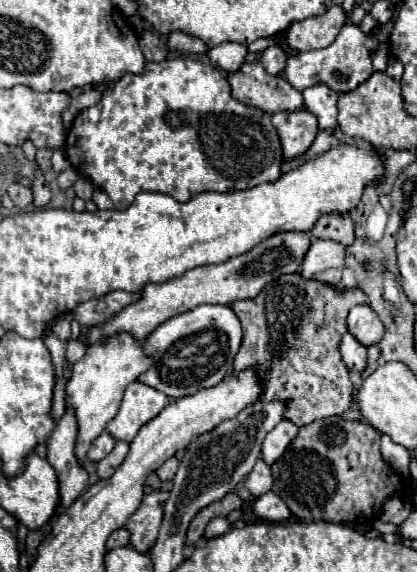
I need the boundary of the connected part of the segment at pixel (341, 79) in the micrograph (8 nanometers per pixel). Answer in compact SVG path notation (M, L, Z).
M345 23L341 33L329 47L293 55L287 59L287 67L285 67L285 77L297 91L313 87L315 83L323 83L331 87L335 93L347 93L359 87L359 83L365 83L371 75L373 75L371 51L365 47L363 31L353 23Z

